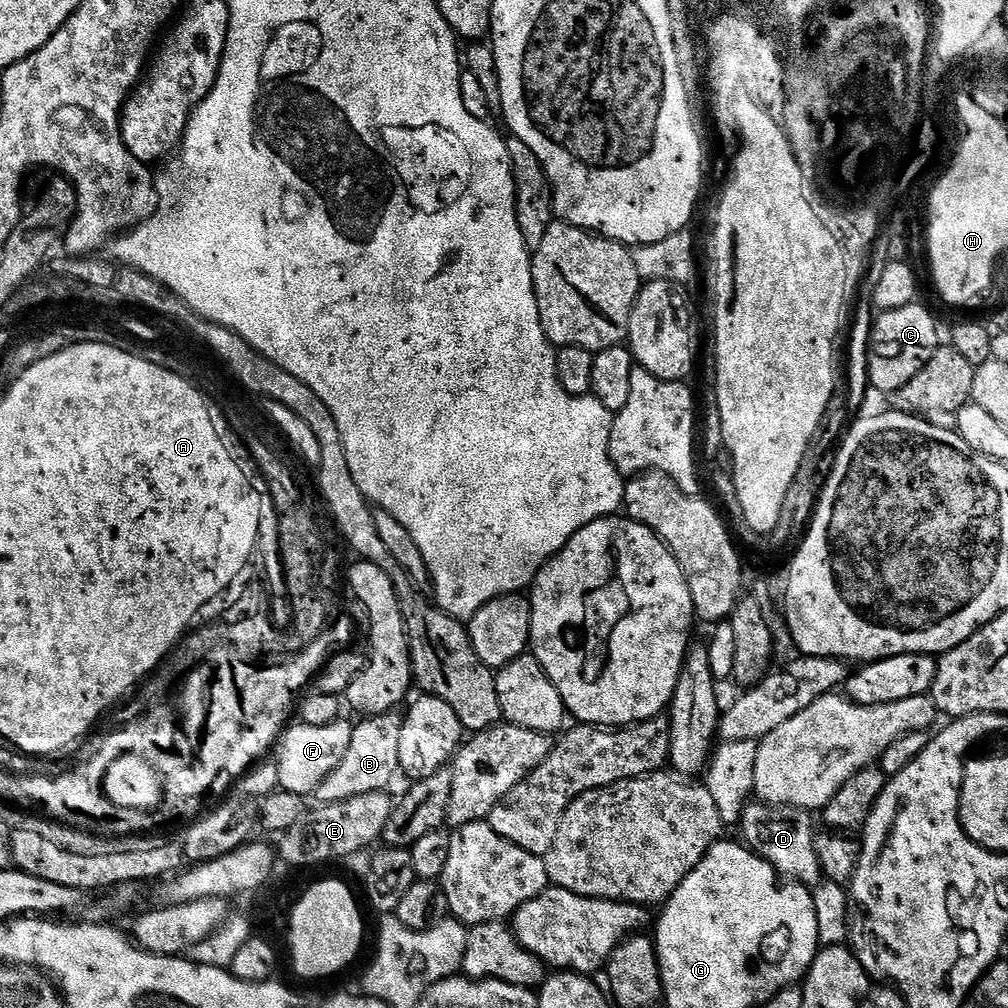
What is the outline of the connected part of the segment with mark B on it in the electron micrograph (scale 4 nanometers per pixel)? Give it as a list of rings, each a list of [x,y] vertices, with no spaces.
[[[399,711],[370,716],[359,721],[350,734],[350,747],[346,755],[326,778],[316,787],[314,800],[317,805],[337,804],[350,798],[358,798],[358,794],[385,791],[395,776],[400,772],[398,762],[398,745],[402,739],[403,715]]]

